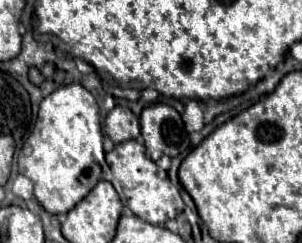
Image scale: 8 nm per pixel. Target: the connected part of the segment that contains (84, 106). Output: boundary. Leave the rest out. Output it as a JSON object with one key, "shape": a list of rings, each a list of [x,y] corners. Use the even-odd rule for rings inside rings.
{"shape":[[[61,86],[41,102],[37,124],[24,142],[18,166],[33,182],[35,198],[49,214],[69,212],[101,180],[98,162],[105,162],[103,140],[98,104],[83,86]]]}

